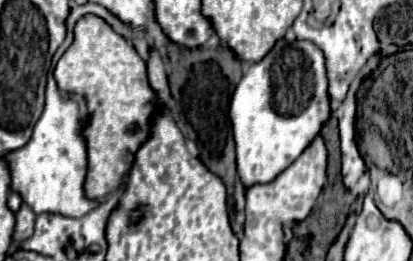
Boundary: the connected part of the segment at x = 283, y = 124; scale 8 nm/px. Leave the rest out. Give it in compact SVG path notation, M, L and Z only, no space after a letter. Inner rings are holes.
M277 40L275 48L251 64L231 98L229 118L237 146L237 172L245 188L271 182L313 142L331 116L323 52L305 40Z

